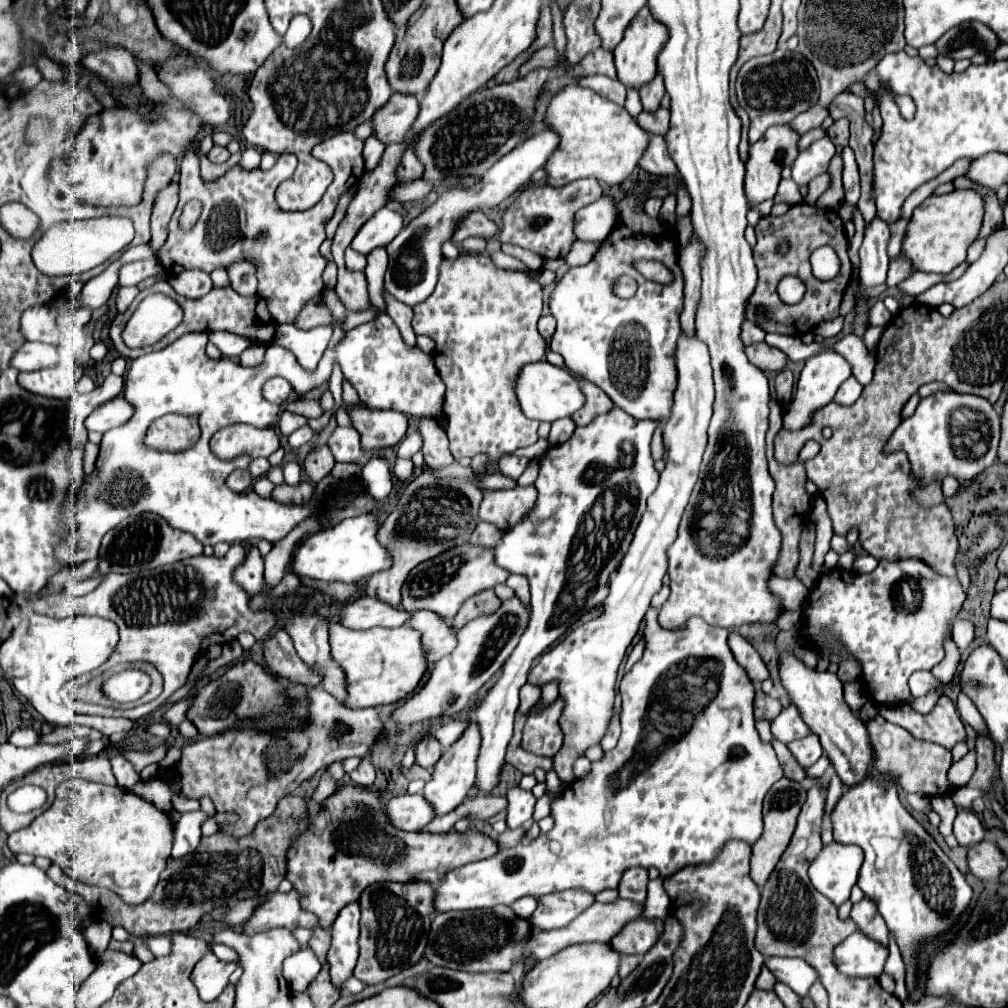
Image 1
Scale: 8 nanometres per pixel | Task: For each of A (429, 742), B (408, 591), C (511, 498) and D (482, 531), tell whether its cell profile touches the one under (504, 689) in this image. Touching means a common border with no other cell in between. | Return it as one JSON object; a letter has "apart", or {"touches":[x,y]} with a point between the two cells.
{"A":"apart","B":{"touches":[499,564]},"C":{"touches":[528,511]},"D":{"touches":[500,539]}}

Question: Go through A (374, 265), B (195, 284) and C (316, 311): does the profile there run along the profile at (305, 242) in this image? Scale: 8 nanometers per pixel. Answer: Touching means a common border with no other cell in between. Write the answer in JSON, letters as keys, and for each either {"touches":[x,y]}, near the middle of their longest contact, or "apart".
{"A":"apart","B":{"touches":[199,269]},"C":{"touches":[304,306]}}

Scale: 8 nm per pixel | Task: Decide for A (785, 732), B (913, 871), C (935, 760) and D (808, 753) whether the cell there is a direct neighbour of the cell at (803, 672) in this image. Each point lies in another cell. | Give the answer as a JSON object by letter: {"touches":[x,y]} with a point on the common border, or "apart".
{"A":{"touches":[802,718]},"B":{"touches":[858,782]},"C":{"touches":[870,747]},"D":{"touches":[819,741]}}

